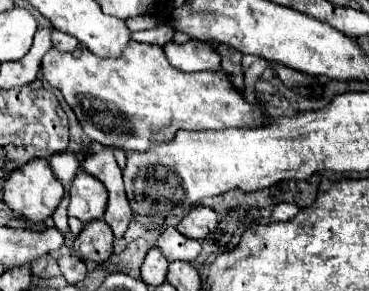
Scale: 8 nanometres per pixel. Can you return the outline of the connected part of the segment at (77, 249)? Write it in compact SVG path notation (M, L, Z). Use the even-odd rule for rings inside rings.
M94 219L84 223L80 235L74 239L74 253L84 261L104 263L112 255L112 229L104 219Z

